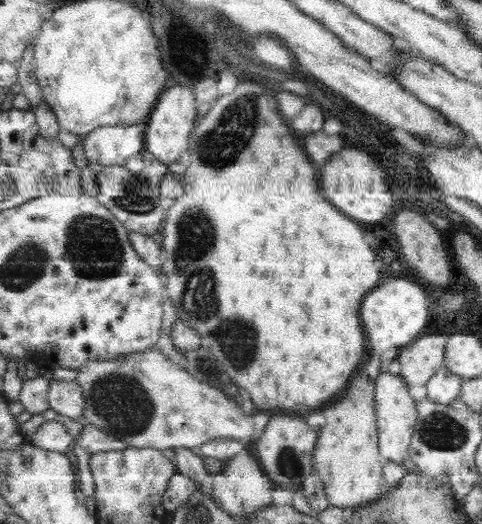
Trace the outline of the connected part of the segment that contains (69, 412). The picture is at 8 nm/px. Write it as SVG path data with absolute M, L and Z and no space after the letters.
M53 380L46 396L47 407L55 413L74 420L85 417L85 393L77 381Z

